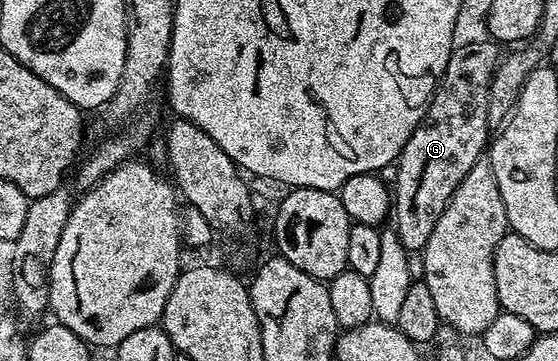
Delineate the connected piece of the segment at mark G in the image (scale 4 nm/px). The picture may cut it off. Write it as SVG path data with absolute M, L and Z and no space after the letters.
M489 38L470 40L467 44L459 43L448 58L448 66L426 108L425 116L398 156L398 173L394 176L394 184L392 180L392 231L411 254L421 253L428 238L432 238L432 230L436 230L436 222L440 222L440 214L444 214L456 186L460 186L464 174L468 174L468 170L472 170L472 166L476 166L476 162L483 159L487 151L488 137L492 132L488 122L489 84L497 70L499 59L499 45Z

